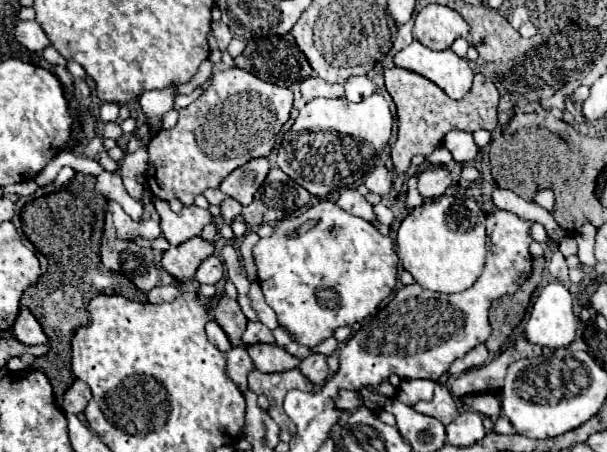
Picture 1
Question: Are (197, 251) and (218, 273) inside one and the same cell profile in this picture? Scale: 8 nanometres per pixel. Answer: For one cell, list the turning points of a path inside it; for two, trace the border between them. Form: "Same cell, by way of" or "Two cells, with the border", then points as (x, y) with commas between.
Two cells, with the border (195, 278), (195, 273), (198, 269), (198, 266), (200, 266), (200, 264), (202, 264), (202, 262), (204, 262), (206, 258), (215, 255)

